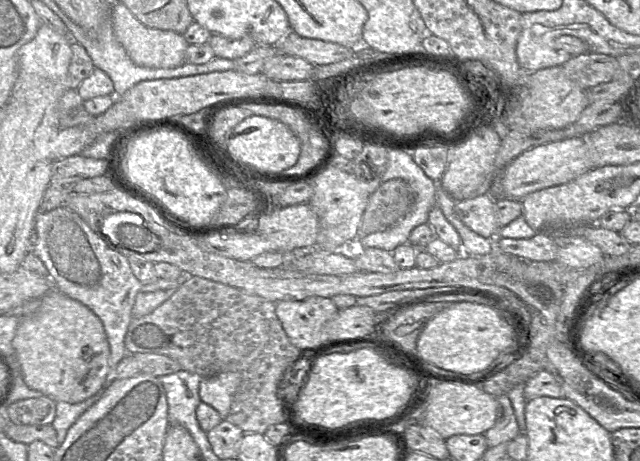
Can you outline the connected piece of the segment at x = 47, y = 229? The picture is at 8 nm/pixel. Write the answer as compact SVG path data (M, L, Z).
M66 206L47 212L38 211L32 252L50 273L52 289L81 302L101 320L110 347L109 371L103 387L95 395L79 403L56 402L56 414L51 424L56 431L57 441L61 444L68 429L102 397L111 381L115 380L115 368L128 354L124 340L142 283L133 274L127 257L112 249L76 212Z

